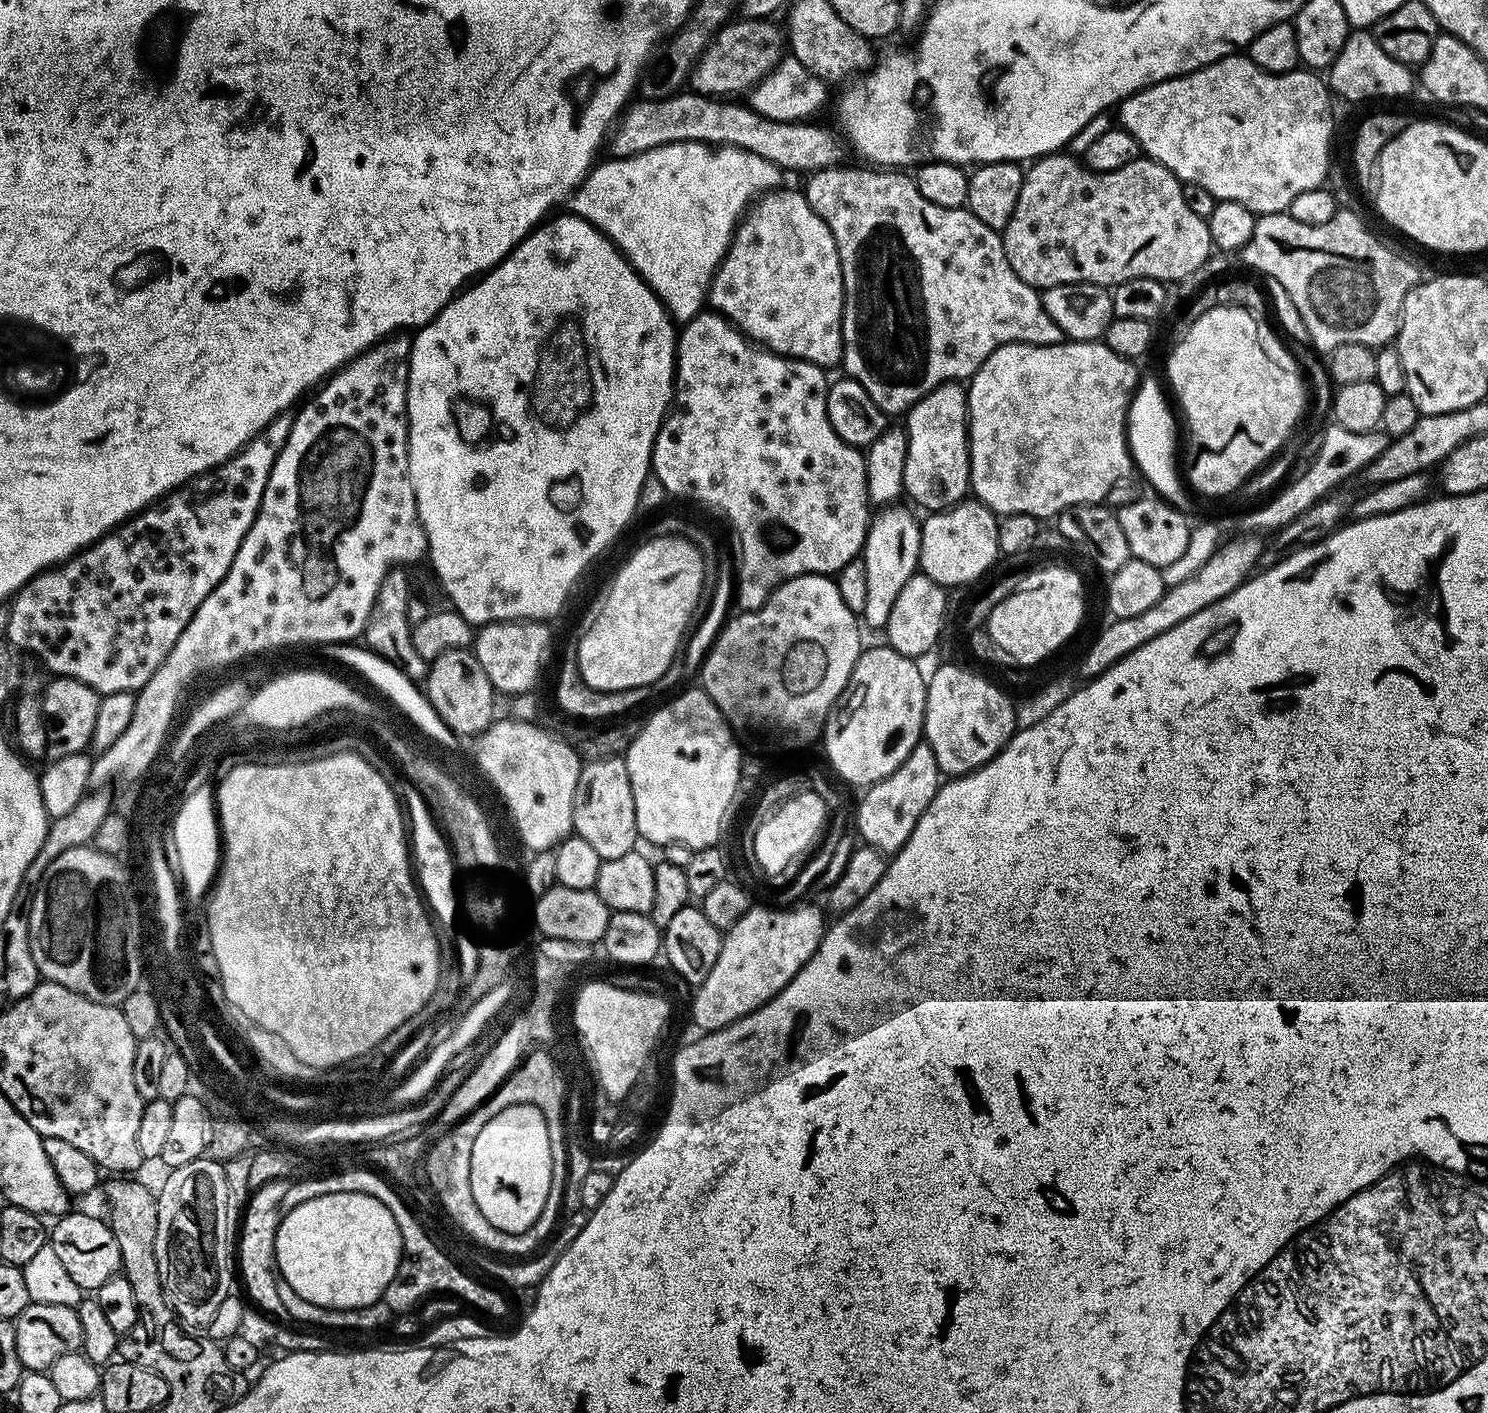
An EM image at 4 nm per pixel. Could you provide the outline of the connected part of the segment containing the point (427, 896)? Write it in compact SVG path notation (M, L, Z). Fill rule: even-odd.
M404 782L408 784L399 785L398 792L402 797L403 807L406 809L406 820L410 825L410 852L414 857L414 872L418 877L419 887L422 889L423 899L426 901L427 907L430 909L431 915L437 921L440 920L444 924L452 924L456 920L456 876L454 871L454 856L450 851L449 841L446 839L445 833L436 829L436 824L432 821L432 816L428 813L428 808L424 805L424 800L420 797L421 789L415 783Z

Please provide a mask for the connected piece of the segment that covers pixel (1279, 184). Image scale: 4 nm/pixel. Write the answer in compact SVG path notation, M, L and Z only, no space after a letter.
M1233 54L1223 56L1221 60L1207 64L1205 68L1187 72L1185 76L1175 76L1169 80L1152 84L1141 92L1135 92L1133 96L1126 97L1118 105L1118 113L1120 112L1118 124L1119 127L1124 128L1130 134L1134 134L1141 153L1147 159L1156 160L1162 166L1166 166L1166 170L1170 170L1184 184L1203 186L1204 189L1210 190L1210 194L1217 202L1221 200L1238 202L1242 206L1249 208L1251 212L1262 216L1269 216L1275 212L1287 212L1290 202L1294 202L1294 198L1298 198L1298 194L1306 194L1306 190L1321 187L1325 183L1324 179L1328 176L1328 155L1332 152L1333 97L1330 95L1329 85L1321 77L1320 81L1316 76L1319 75L1312 70L1267 72L1248 59L1247 55Z

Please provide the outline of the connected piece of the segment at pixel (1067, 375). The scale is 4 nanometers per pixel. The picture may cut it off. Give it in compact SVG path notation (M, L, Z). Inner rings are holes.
M1073 340L1062 344L1007 344L986 362L967 381L968 389L968 482L970 492L997 517L1010 514L1030 514L1037 518L1055 518L1062 510L1079 504L1099 504L1107 497L1110 486L1118 478L1133 475L1134 463L1128 445L1128 408L1131 406L1133 393L1137 389L1137 365L1133 361L1114 354L1102 342Z

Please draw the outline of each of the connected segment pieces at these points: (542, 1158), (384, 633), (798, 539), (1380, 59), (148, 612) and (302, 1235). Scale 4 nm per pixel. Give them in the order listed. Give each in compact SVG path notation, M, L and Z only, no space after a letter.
M533 1104L506 1106L472 1139L470 1154L470 1186L474 1190L474 1202L478 1202L478 1210L486 1214L490 1226L507 1232L525 1232L538 1222L538 1214L542 1214L542 1206L546 1206L546 1194L550 1194L550 1178L552 1163L550 1162L550 1134L548 1123Z
M403 567L392 568L382 578L382 586L378 586L378 594L374 598L374 606L370 610L368 625L364 627L362 640L365 645L381 658L396 664L415 682L423 682L428 678L429 661L418 654L412 641L412 623L408 620L408 600L414 594L414 588L408 585L408 576Z
M702 310L679 329L671 414L665 416L656 435L650 472L658 478L658 482L662 482L662 486L666 486L669 497L685 496L688 500L701 500L702 503L717 508L732 523L733 530L740 535L740 577L736 580L736 600L743 611L754 612L761 608L772 595L772 591L787 580L793 580L796 576L832 576L840 572L846 562L857 559L864 551L864 539L870 523L865 453L846 443L836 433L834 426L830 426L830 418L826 414L830 380L824 376L827 376L825 369L816 364L793 360L790 356L780 356L777 352L769 352L757 346L718 312Z
M1368 30L1349 31L1338 58L1334 58L1332 67L1327 69L1326 80L1331 91L1337 97L1340 95L1344 100L1372 100L1375 96L1404 96L1411 90L1412 84L1414 88L1413 69L1409 65L1400 64L1394 58L1390 58L1390 54L1386 54L1386 50L1382 50L1382 46L1378 46L1378 42Z
M237 454L231 460L221 464L218 474L205 474L199 479L188 481L187 484L177 488L175 492L168 493L159 502L145 508L143 512L136 513L131 520L119 525L115 530L107 532L96 543L89 544L83 552L76 553L75 556L71 556L69 560L55 568L38 573L10 601L8 608L10 626L6 637L8 643L21 653L33 652L52 671L53 677L69 676L78 682L86 682L86 686L90 686L101 694L109 692L135 694L139 692L146 682L150 682L150 678L158 670L158 666L162 666L162 662L178 642L182 630L186 630L190 618L198 610L198 606L202 606L206 594L210 594L210 590L214 590L214 586L218 586L220 579L230 570L230 566L234 562L234 554L238 554L238 546L244 535L250 530L256 512L260 509L262 494L266 490L266 482L272 469L273 457L271 455L244 455Z
M332 1193L311 1198L310 1202L285 1211L276 1228L277 1273L306 1302L314 1302L320 1308L350 1311L379 1305L405 1256L406 1245L394 1214L370 1194Z

